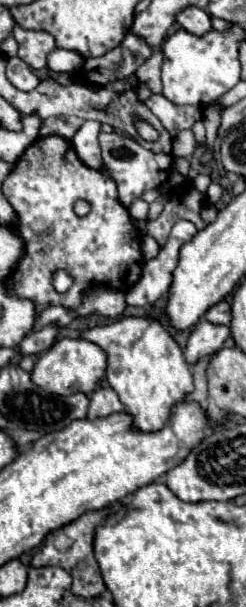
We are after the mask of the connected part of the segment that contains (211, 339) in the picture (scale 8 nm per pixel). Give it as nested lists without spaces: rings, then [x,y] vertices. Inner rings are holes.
[[[204,317],[198,321],[198,325],[194,327],[190,339],[188,339],[188,345],[184,349],[184,357],[188,363],[194,363],[198,361],[200,357],[206,357],[206,355],[214,355],[222,343],[226,341],[226,337],[230,335],[230,327],[226,325],[214,325],[214,323],[208,323]]]

